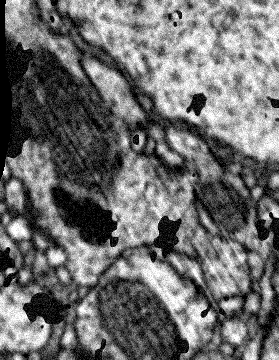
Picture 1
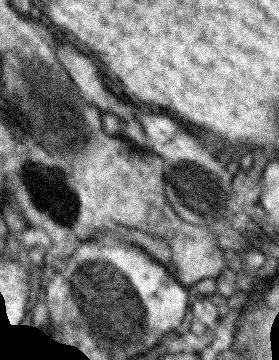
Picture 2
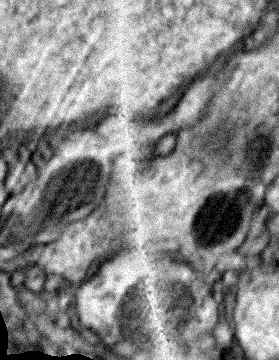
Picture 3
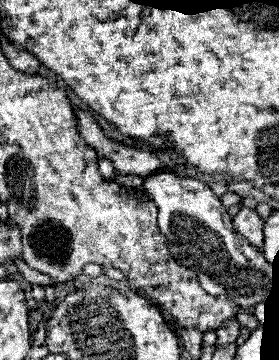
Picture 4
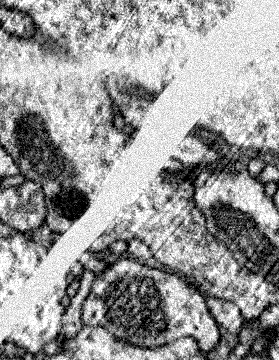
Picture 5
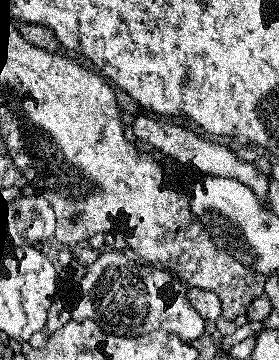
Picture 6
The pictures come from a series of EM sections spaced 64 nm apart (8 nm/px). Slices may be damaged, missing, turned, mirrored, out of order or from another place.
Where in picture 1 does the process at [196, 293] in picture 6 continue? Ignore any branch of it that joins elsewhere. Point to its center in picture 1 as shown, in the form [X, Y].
[234, 330]

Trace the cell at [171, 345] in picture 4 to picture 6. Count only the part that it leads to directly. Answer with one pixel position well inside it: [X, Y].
[127, 299]

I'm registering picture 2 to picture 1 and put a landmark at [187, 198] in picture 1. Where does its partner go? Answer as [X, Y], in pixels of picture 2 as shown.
[158, 181]

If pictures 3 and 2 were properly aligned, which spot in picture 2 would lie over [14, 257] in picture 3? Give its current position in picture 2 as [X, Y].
[250, 264]

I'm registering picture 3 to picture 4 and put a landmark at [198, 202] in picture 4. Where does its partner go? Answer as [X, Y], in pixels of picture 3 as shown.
[72, 151]

